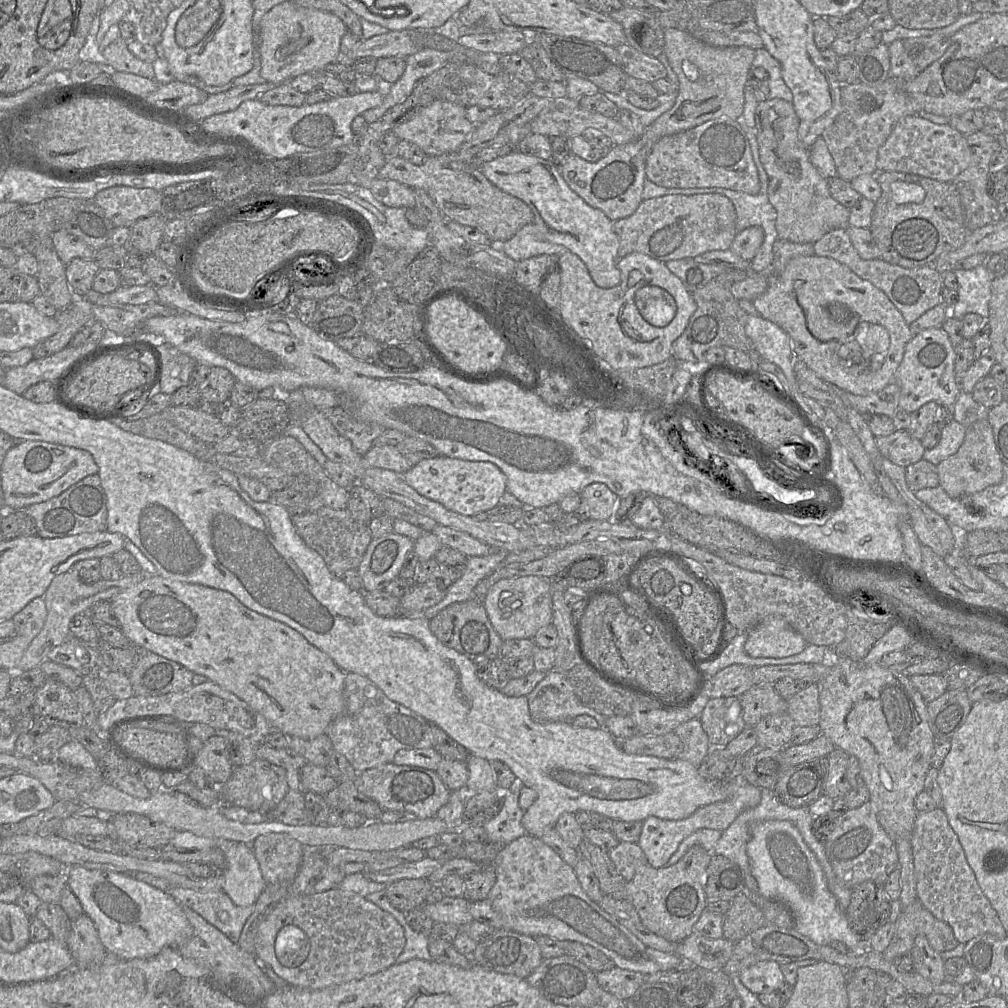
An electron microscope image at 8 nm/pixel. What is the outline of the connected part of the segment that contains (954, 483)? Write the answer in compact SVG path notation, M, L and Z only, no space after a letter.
M986 417L966 426L965 438L958 451L937 465L939 485L951 498L960 499L997 485L1003 478L1003 465L997 451L992 427Z

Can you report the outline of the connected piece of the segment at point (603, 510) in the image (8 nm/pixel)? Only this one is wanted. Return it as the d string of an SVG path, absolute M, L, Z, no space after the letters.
M592 483L580 493L581 501L588 505L589 519L607 520L614 518L618 496L602 483Z

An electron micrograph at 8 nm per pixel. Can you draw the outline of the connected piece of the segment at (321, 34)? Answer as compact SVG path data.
M293 1L274 6L262 18L259 29L260 75L266 82L278 85L303 73L318 74L330 63L340 59L340 43L348 32L339 17L327 11L302 7Z

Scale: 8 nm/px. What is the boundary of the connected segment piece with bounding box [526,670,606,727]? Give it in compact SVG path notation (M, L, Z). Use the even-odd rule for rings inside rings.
M551 670L526 696L531 718L538 723L570 722L578 715L587 714L596 719L600 727L605 727L606 717L585 706L572 690L566 672Z

